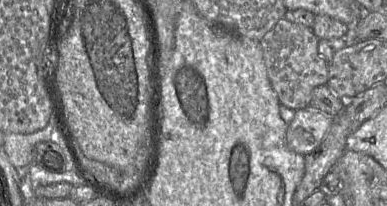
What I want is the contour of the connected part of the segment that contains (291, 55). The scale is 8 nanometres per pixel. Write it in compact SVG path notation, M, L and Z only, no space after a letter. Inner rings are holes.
M281 18L261 39L263 58L280 104L295 111L306 108L312 91L328 82L328 63L320 56L312 28Z

